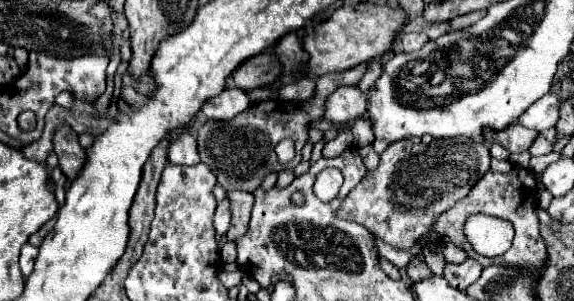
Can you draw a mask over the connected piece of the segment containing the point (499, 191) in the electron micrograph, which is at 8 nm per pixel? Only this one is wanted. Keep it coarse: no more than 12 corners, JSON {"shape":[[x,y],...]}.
{"shape":[[489,170],[433,226],[463,246],[465,218],[489,214],[515,228],[513,246],[475,258],[535,270],[547,258],[531,170]]}

